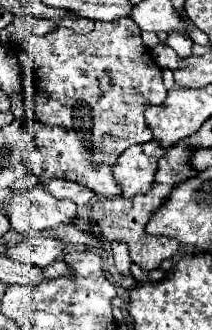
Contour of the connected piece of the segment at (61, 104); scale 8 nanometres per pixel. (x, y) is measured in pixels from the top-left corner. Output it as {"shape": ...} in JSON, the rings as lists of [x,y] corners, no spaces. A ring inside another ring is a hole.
{"shape":[[[121,19],[121,21],[99,21],[99,27],[95,27],[89,35],[79,35],[79,33],[73,33],[71,29],[55,29],[43,37],[27,37],[23,41],[17,43],[17,59],[21,63],[21,67],[29,69],[33,77],[37,77],[37,83],[33,85],[33,79],[27,83],[25,91],[27,91],[27,101],[33,103],[33,109],[35,109],[35,117],[39,115],[41,117],[41,123],[27,123],[31,133],[33,133],[33,151],[27,155],[29,159],[25,159],[25,167],[37,177],[37,179],[45,179],[45,177],[61,177],[61,179],[67,179],[67,181],[75,181],[75,183],[81,183],[85,187],[91,187],[95,189],[95,193],[99,197],[119,197],[121,195],[121,185],[115,181],[115,175],[113,175],[113,165],[117,163],[117,157],[131,145],[137,145],[137,143],[145,143],[145,141],[151,141],[153,139],[153,133],[151,133],[151,127],[145,123],[145,109],[149,105],[157,105],[161,101],[165,101],[167,97],[167,89],[163,85],[163,79],[161,79],[161,67],[155,63],[151,51],[143,45],[141,41],[141,29],[137,27],[137,23],[133,19]]]}

